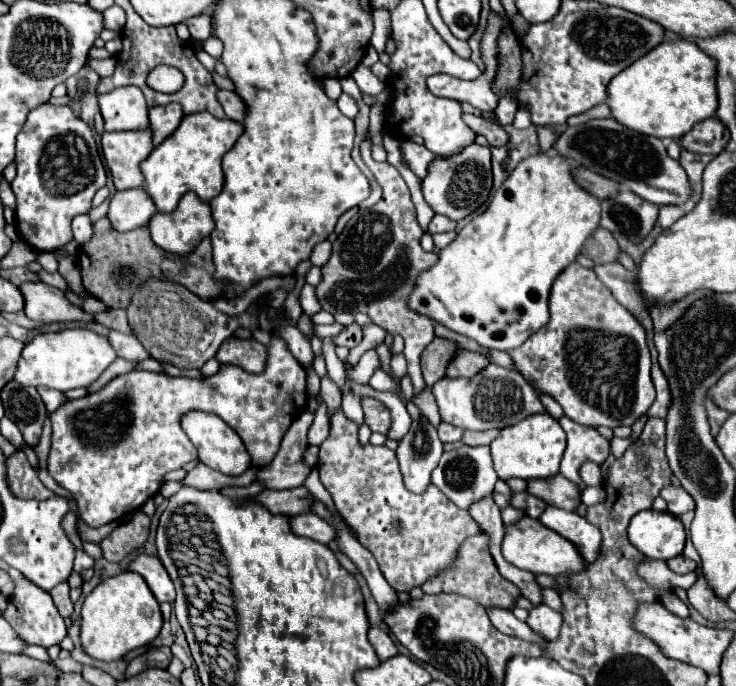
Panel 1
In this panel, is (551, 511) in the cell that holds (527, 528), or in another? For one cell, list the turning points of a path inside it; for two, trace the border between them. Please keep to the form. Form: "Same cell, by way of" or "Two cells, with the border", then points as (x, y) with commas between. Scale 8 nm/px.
Two cells, with the border (538, 519), (546, 528), (555, 530), (558, 534), (565, 536), (570, 542), (576, 544), (583, 556)

